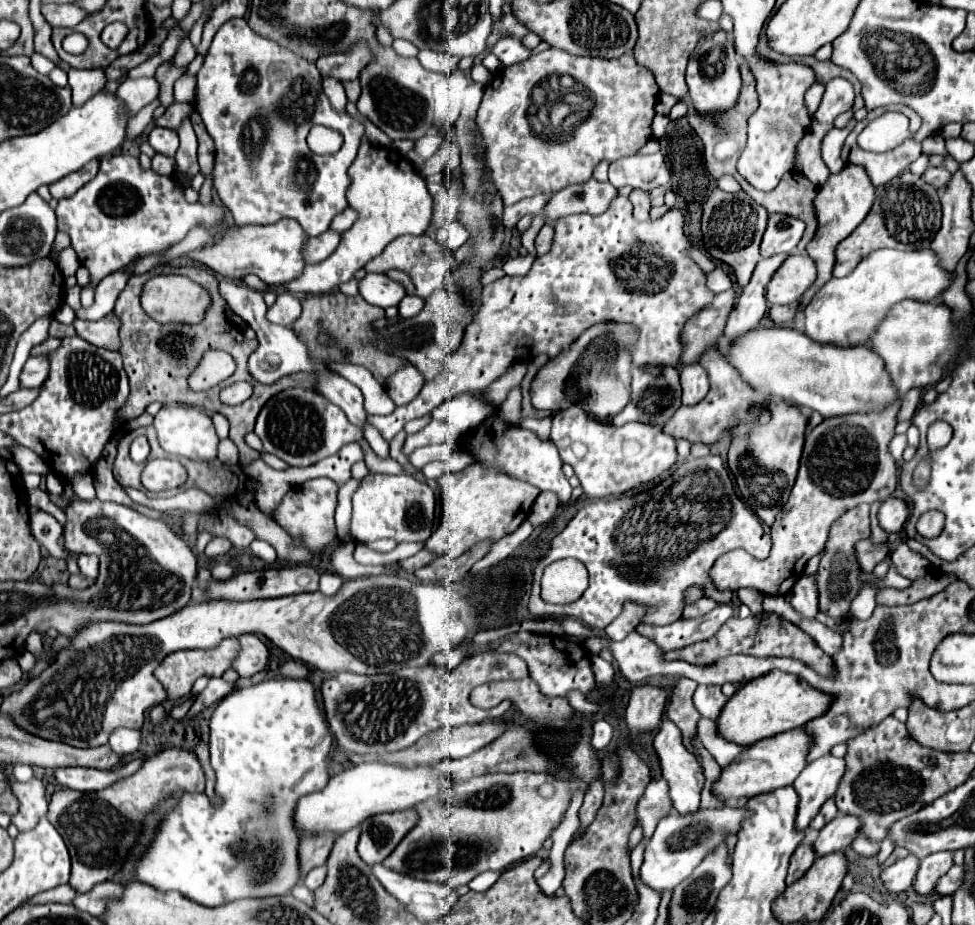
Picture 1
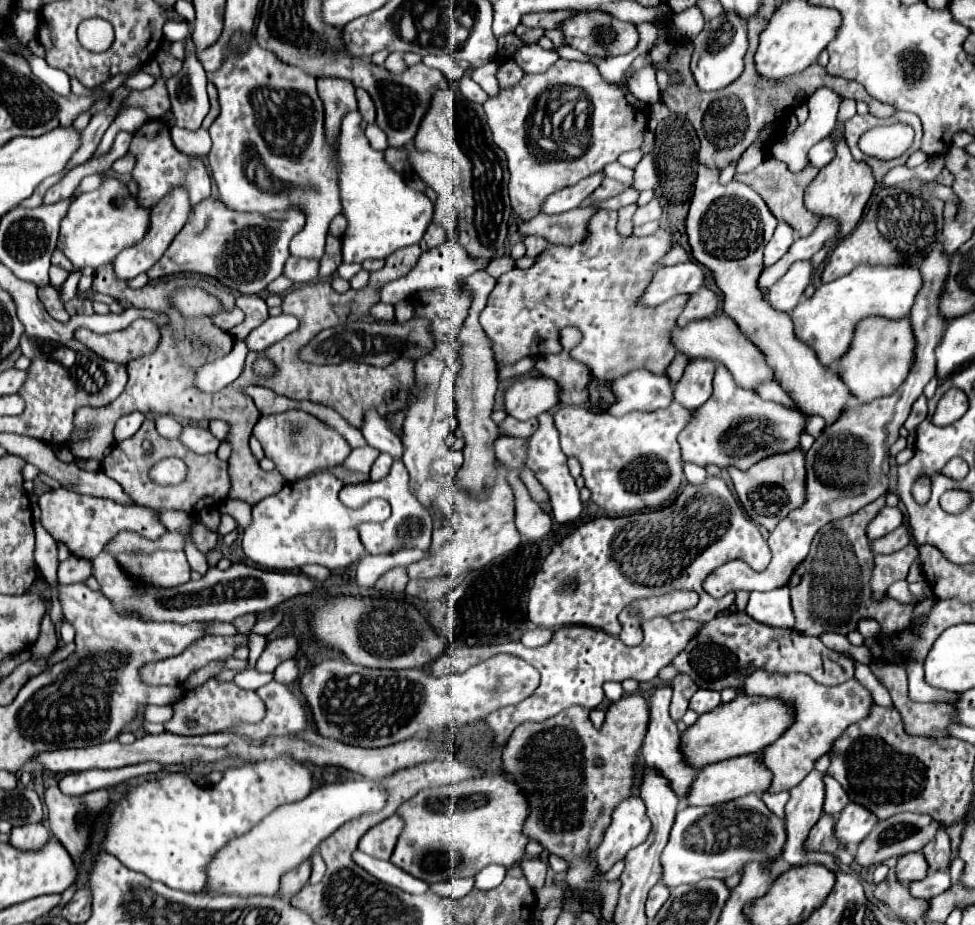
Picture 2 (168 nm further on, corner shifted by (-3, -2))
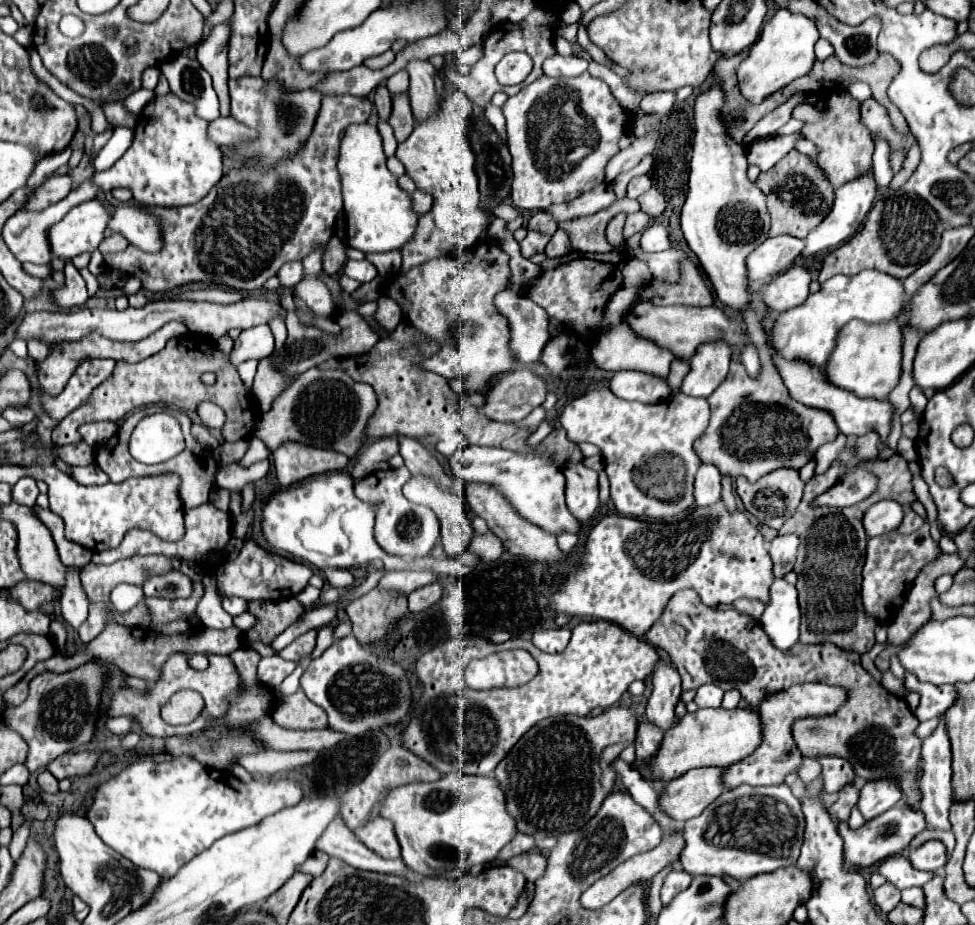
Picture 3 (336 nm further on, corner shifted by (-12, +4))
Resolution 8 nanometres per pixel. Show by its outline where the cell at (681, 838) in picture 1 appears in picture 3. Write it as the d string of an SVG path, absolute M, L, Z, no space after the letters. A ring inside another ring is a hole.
M739 785L719 795L699 817L693 817L683 827L685 849L681 867L691 875L729 875L745 881L757 873L773 873L781 867L797 863L805 831L801 801L789 785L751 787Z

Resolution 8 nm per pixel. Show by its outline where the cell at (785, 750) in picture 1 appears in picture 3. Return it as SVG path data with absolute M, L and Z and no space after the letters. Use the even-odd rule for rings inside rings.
M719 767L689 769L685 775L665 785L665 791L661 791L657 797L659 809L677 823L697 817L723 793L721 773L723 769Z

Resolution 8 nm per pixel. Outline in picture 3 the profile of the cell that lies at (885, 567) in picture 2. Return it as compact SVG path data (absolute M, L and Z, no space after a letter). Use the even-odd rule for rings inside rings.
M923 523L911 535L901 535L899 531L889 531L885 535L871 537L867 541L867 557L863 565L863 583L861 583L861 601L865 613L877 623L891 623L893 617L901 611L909 591L913 589L915 577L925 565L931 565L943 555L937 541L929 535L929 523Z

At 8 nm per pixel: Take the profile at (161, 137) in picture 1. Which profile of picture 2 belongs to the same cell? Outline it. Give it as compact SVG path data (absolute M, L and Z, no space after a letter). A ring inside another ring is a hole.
M172 127L170 137L176 149L180 149L180 153L186 153L186 155L194 153L198 157L204 157L210 151L210 135L204 129L188 131L182 127Z

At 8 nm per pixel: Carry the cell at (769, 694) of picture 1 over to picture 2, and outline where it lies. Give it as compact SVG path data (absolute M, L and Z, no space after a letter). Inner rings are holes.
M738 693L734 701L722 703L716 709L700 715L696 725L688 727L682 735L682 749L688 753L688 761L696 767L704 767L710 763L718 763L738 755L760 753L772 741L786 733L788 725L792 725L792 705L784 701L776 701L776 697L752 697L746 693Z

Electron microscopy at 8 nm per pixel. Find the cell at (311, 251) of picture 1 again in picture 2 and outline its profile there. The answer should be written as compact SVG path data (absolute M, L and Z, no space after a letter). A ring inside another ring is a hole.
M288 257L286 265L284 265L284 275L288 279L292 279L298 285L304 283L312 283L314 279L318 279L318 261L316 259L308 259L308 257Z

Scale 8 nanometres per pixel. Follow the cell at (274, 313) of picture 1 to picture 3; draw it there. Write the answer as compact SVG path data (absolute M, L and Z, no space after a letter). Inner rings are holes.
M257 325L253 329L245 329L233 343L233 349L227 353L229 365L239 367L249 359L265 359L273 353L273 333L267 325Z

